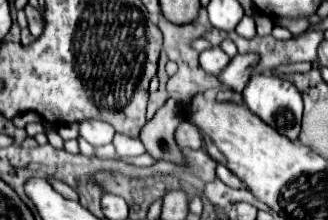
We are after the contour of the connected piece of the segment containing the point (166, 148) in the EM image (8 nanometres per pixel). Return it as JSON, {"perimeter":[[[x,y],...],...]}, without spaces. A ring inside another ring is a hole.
{"perimeter":[[[168,99],[152,121],[148,121],[140,131],[140,141],[144,143],[146,151],[154,159],[164,159],[172,163],[182,163],[184,155],[178,151],[178,145],[174,141],[174,129],[182,121],[180,103],[174,99]]]}

